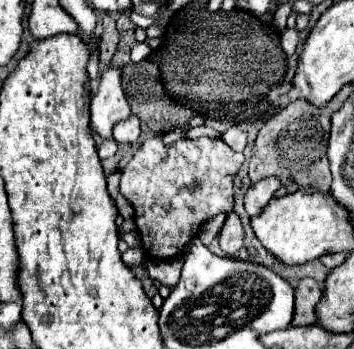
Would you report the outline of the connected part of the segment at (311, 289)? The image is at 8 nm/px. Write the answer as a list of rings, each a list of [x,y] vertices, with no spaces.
[[[303,278],[299,286],[295,288],[295,314],[291,326],[309,326],[315,318],[315,304],[323,296],[321,284],[317,284],[313,278]]]

